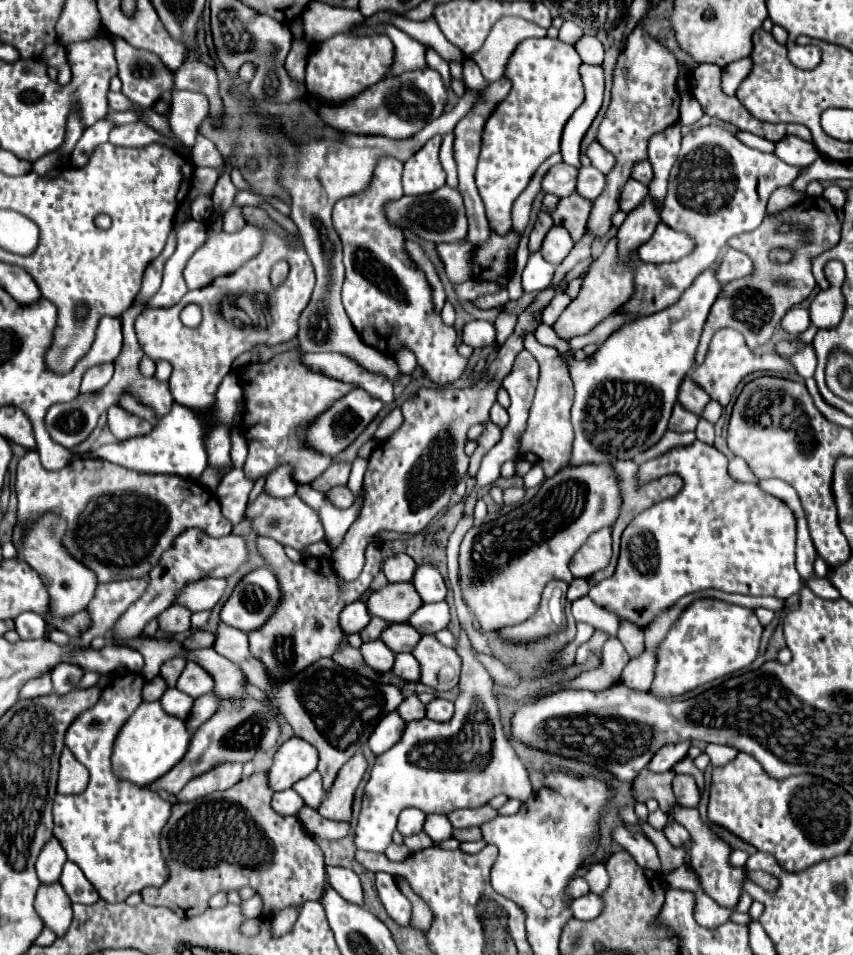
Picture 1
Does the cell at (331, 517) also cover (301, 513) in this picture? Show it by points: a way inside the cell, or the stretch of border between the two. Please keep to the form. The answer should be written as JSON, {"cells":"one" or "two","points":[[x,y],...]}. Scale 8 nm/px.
{"cells":"two","points":[[297,495],[305,503],[308,503],[311,507],[314,507],[319,512],[319,517],[322,521],[325,530],[325,541]]}

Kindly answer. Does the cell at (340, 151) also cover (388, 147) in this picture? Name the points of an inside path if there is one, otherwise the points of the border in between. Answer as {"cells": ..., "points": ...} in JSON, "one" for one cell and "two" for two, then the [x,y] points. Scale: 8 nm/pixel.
{"cells":"one","points":[[363,152]]}

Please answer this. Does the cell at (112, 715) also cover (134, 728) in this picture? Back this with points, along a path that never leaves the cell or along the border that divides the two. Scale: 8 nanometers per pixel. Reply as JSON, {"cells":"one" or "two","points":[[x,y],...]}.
{"cells":"two","points":[[143,701],[120,730],[113,747],[111,763],[114,774],[118,778],[130,781],[138,786],[149,786]]}

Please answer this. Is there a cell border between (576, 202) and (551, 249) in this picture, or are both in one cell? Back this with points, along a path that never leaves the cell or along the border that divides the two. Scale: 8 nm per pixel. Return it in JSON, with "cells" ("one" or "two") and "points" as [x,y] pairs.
{"cells":"two","points":[[555,225],[564,227],[570,233],[570,236],[572,237],[572,240],[575,243]]}

